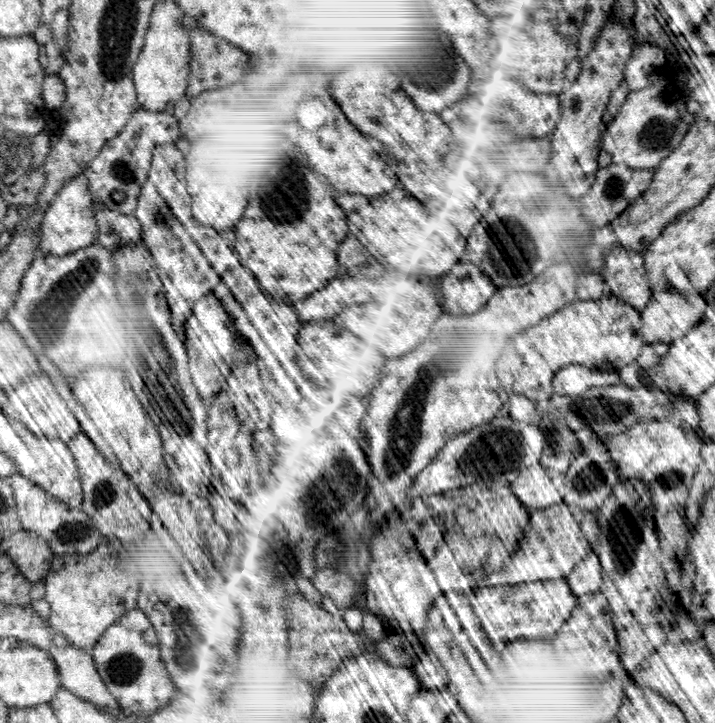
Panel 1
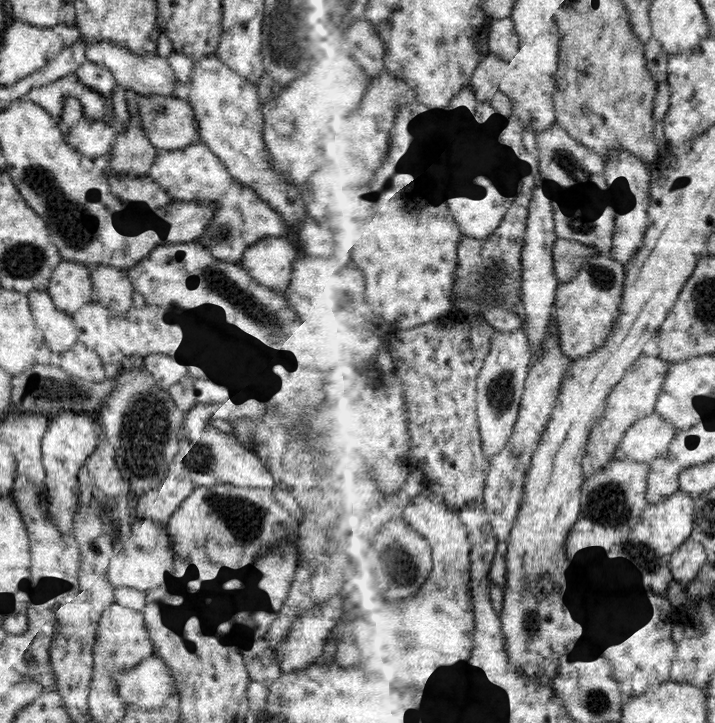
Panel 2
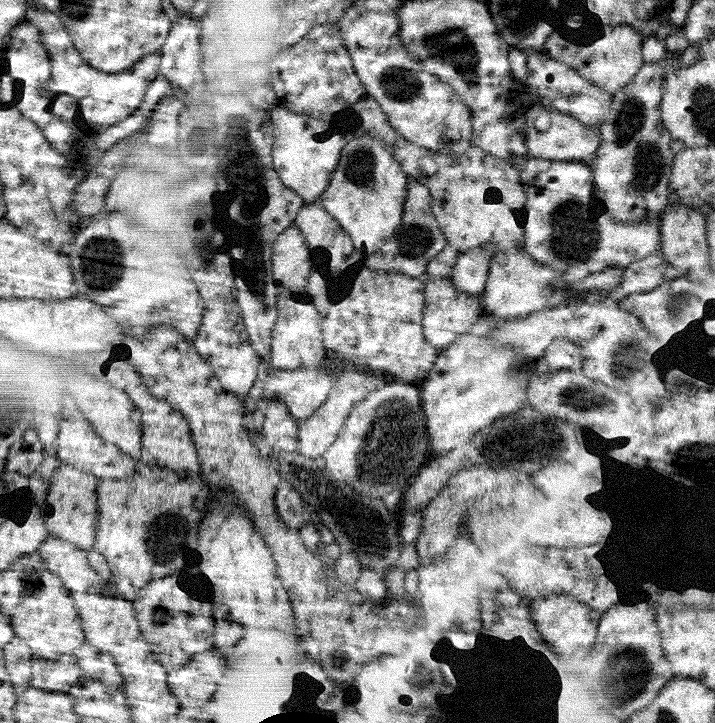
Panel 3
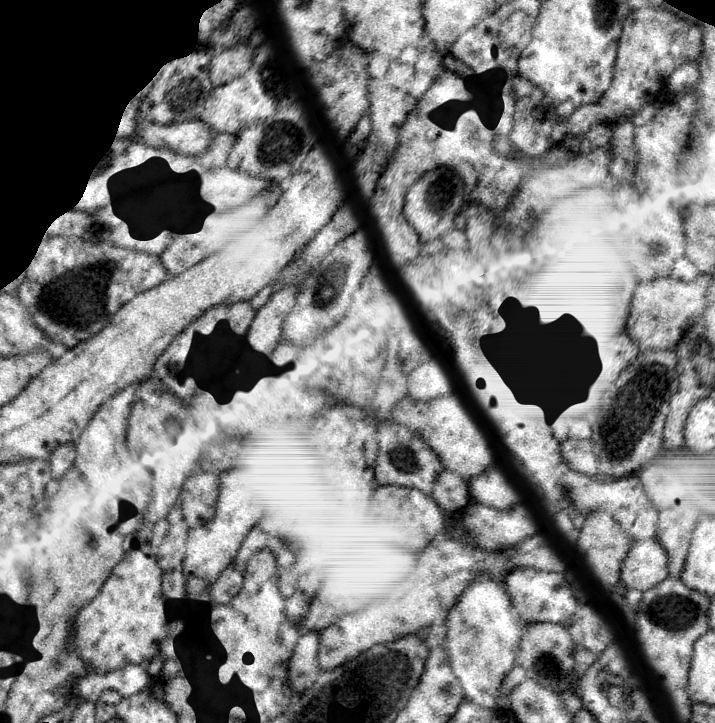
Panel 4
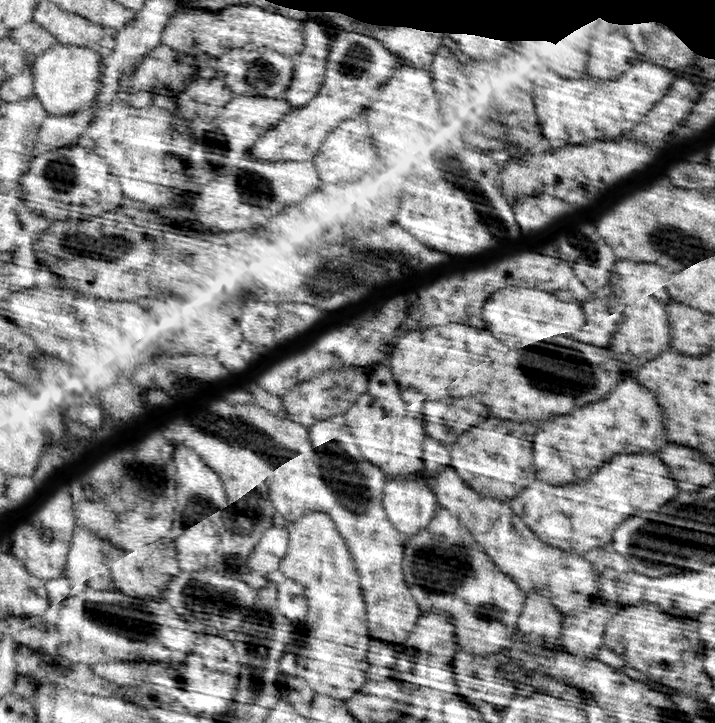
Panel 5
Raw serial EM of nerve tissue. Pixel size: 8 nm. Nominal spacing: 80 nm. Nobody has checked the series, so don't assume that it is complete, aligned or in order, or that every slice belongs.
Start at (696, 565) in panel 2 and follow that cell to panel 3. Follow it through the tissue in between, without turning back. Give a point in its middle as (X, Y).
(73, 510)

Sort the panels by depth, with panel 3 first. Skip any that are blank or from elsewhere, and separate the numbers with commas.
3, 1, 5, 2, 4

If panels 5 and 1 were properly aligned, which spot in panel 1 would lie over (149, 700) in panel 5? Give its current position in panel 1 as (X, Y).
(695, 508)

